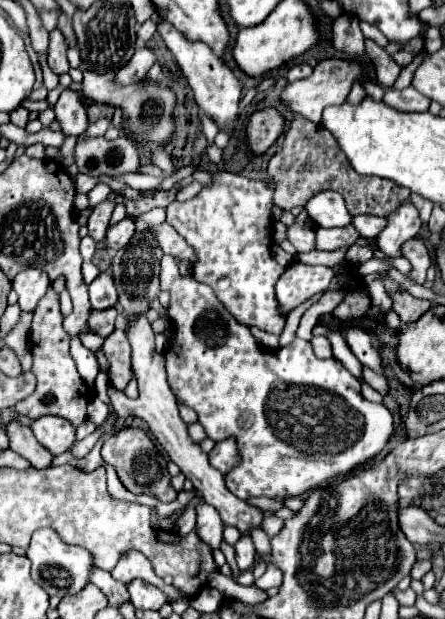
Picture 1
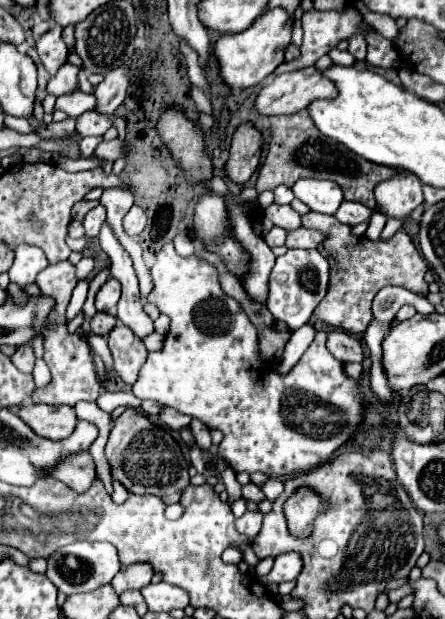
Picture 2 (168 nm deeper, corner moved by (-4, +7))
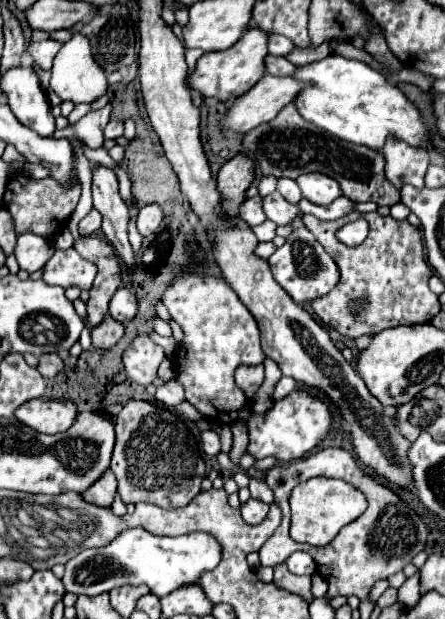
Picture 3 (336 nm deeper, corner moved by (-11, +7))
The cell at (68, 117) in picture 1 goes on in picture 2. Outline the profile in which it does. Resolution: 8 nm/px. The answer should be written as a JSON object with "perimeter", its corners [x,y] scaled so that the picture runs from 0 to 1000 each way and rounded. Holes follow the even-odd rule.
{"perimeter":[[[193,179],[189,186],[180,186],[171,192],[171,212],[193,221],[193,218],[216,218],[216,221],[229,221],[247,205],[252,205],[252,195],[247,189],[238,186],[216,186],[207,179]]]}

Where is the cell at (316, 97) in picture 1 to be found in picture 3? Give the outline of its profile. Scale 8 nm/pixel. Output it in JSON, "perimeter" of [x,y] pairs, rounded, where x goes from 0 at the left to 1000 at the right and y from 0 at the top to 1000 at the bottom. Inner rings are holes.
{"perimeter":[[[596,121],[569,144],[528,163],[528,170],[501,189],[501,205],[533,215],[555,215],[569,205],[618,192],[640,170],[663,163],[672,147],[681,147],[681,134],[672,134],[663,124]]]}

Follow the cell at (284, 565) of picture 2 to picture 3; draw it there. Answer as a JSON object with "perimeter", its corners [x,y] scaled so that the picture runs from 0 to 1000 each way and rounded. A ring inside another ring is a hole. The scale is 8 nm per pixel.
{"perimeter":[[[663,890],[658,897],[649,897],[645,916],[649,916],[649,922],[658,929],[699,929],[712,919],[712,913],[699,903],[699,897],[681,893],[681,890]]]}

